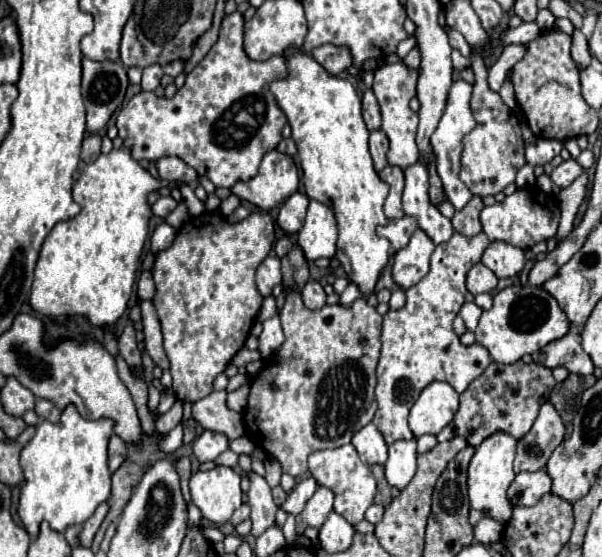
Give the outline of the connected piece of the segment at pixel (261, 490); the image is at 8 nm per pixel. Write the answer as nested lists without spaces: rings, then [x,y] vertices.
[[[250,474],[250,490],[248,490],[248,504],[252,508],[252,536],[260,536],[270,526],[274,526],[274,516],[278,506],[272,500],[270,486],[258,474]]]

